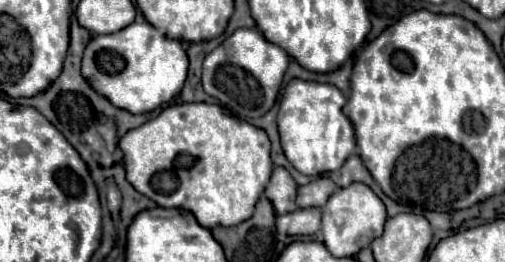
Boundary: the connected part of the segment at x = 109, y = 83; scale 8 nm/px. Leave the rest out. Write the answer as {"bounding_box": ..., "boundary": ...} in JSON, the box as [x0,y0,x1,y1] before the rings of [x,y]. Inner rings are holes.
{"bounding_box":[81,23,189,115],"boundary":[[[131,23],[117,33],[93,35],[83,51],[83,61],[81,61],[81,71],[83,71],[83,77],[87,79],[87,83],[91,83],[91,87],[95,87],[95,91],[99,91],[99,95],[109,99],[111,105],[125,109],[129,113],[135,113],[135,115],[149,113],[149,111],[157,109],[159,105],[169,103],[175,95],[179,95],[183,89],[183,83],[187,79],[187,67],[189,67],[189,57],[183,49],[181,41],[169,39],[167,35],[163,35],[161,31],[151,27],[151,23]]]}

